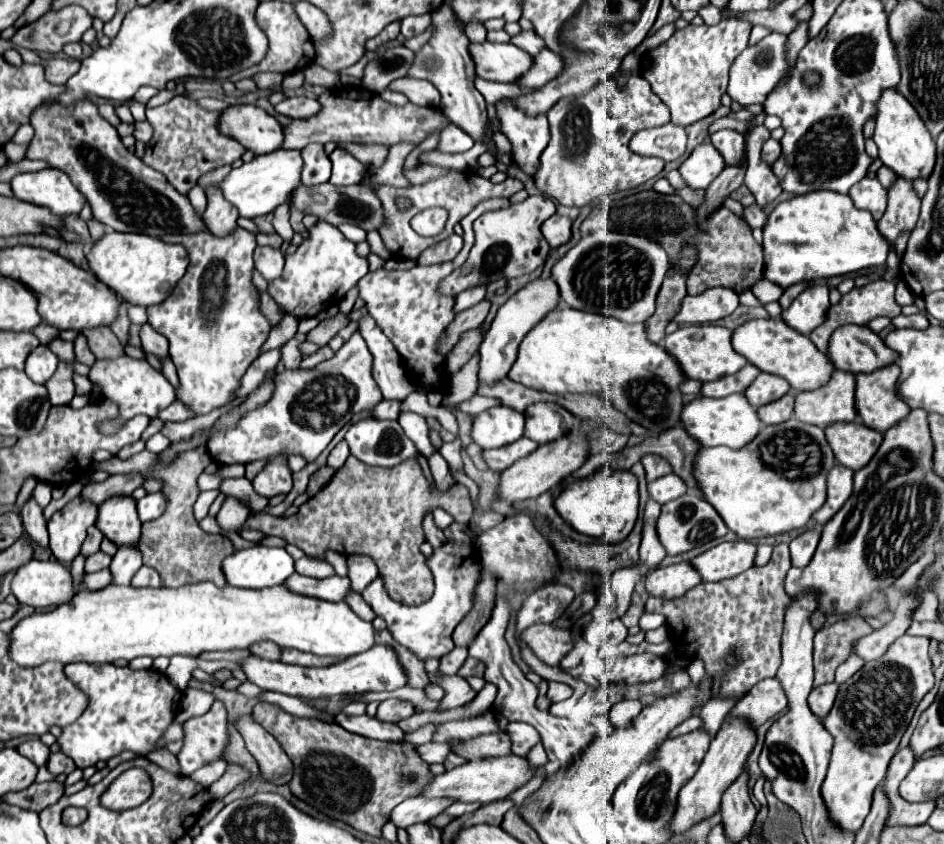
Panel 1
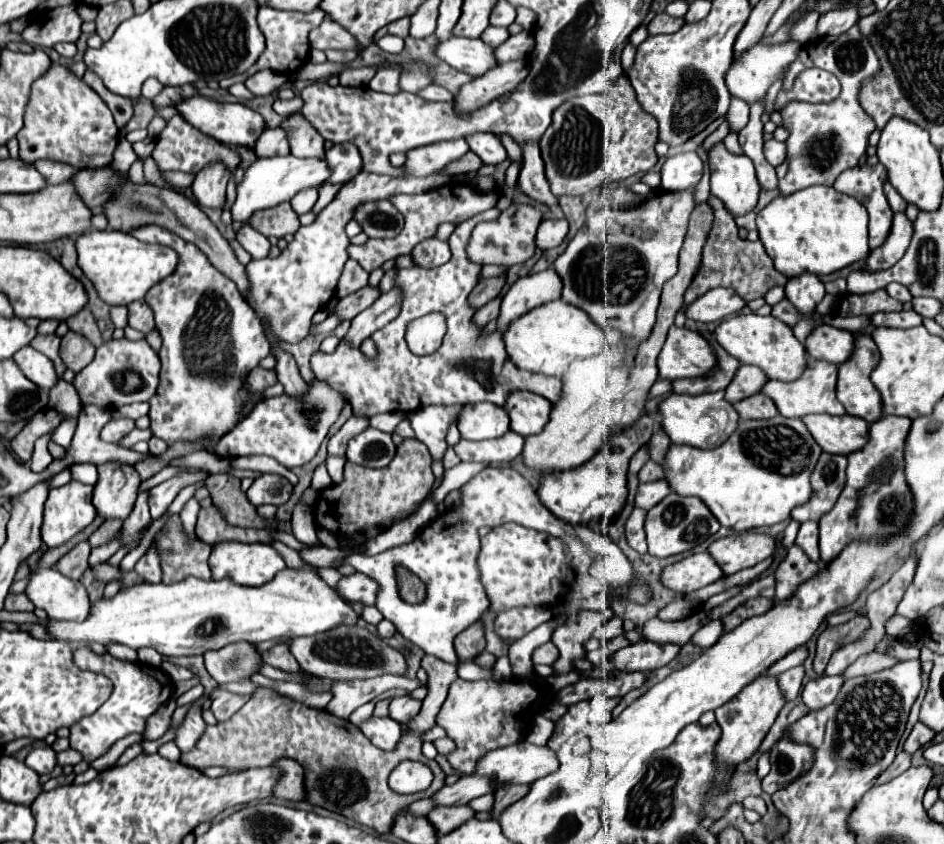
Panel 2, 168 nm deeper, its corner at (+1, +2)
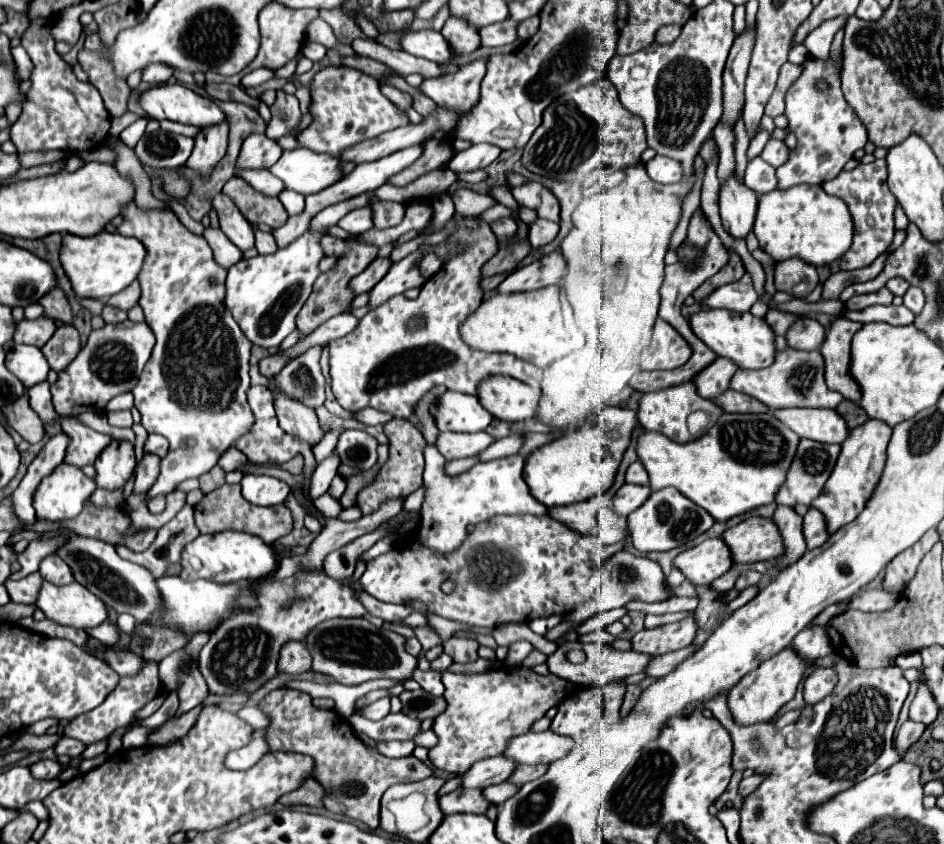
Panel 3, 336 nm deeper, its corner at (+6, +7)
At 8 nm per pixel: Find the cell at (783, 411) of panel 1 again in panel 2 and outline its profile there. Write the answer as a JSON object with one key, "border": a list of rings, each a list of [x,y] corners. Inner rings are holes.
{"border":[[[761,393],[745,397],[737,403],[733,403],[733,407],[741,419],[771,419],[777,415],[775,403]]]}

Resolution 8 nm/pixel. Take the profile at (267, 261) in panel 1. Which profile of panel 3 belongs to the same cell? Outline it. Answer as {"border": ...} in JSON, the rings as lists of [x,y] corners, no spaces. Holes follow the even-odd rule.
{"border":[[[220,192],[212,206],[218,210],[218,218],[220,218],[220,228],[222,232],[230,238],[230,242],[234,242],[242,252],[248,248],[254,248],[256,236],[254,236],[254,228],[248,224],[248,220],[238,212],[236,204],[230,200],[230,196],[226,196],[224,192]]]}

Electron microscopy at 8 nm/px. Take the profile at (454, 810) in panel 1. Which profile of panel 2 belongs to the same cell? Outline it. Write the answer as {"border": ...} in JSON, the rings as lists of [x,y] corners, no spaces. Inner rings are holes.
{"border":[[[489,793],[489,795],[477,797],[477,799],[471,801],[469,805],[471,805],[475,811],[491,811],[491,809],[493,809],[493,801],[495,801],[495,795]]]}

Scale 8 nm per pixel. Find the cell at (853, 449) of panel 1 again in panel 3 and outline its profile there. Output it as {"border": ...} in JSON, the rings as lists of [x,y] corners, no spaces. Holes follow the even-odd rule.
{"border":[[[784,408],[774,410],[774,416],[800,438],[822,444],[842,444],[850,434],[846,420],[842,420],[838,412],[826,408]]]}

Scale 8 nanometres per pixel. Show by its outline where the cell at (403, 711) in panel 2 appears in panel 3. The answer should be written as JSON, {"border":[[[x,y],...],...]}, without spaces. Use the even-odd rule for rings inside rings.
{"border":[[[414,690],[414,692],[402,692],[400,694],[402,700],[402,712],[410,718],[416,720],[424,720],[424,718],[436,718],[444,708],[446,708],[446,700],[444,698],[436,698],[432,694],[428,694],[426,690]]]}

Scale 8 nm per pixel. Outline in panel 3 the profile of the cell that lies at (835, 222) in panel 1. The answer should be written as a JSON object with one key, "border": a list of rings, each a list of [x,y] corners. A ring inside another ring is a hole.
{"border":[[[800,184],[788,190],[772,190],[758,198],[754,234],[760,248],[776,262],[800,258],[808,264],[824,266],[848,252],[854,238],[854,222],[844,200],[826,194],[820,186]]]}

